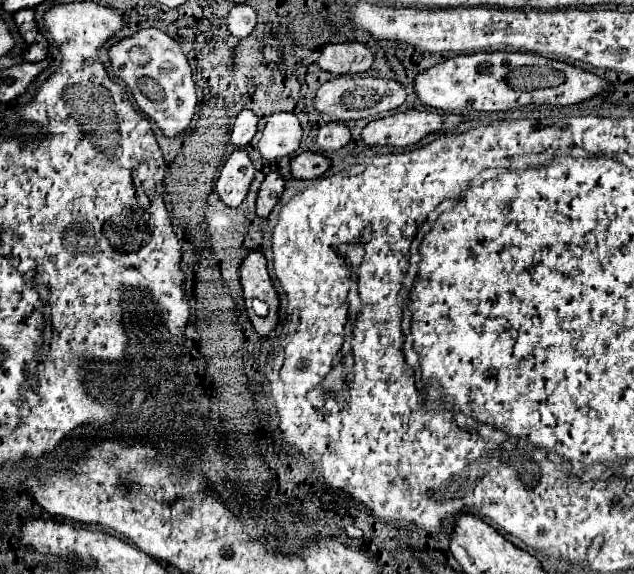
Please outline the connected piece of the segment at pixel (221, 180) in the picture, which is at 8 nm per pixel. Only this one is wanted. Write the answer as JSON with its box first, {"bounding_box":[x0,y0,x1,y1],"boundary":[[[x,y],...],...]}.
{"bounding_box":[216,149,254,207],"boundary":[[[236,149],[224,163],[220,177],[216,181],[216,191],[228,207],[238,207],[254,179],[254,167],[244,149]]]}

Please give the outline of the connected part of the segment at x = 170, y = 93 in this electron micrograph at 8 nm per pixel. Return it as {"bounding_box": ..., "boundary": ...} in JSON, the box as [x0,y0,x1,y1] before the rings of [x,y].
{"bounding_box":[108,27,198,137],"boundary":[[[148,27],[114,43],[108,49],[108,55],[112,73],[126,83],[142,113],[154,119],[164,135],[174,137],[190,125],[198,99],[188,59],[184,57],[176,39],[160,29]]]}

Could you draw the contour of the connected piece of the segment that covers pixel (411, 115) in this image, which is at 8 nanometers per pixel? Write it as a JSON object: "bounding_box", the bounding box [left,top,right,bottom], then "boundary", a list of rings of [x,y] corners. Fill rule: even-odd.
{"bounding_box":[362,111,462,147],"boundary":[[[440,111],[394,113],[390,117],[370,121],[362,129],[362,141],[368,145],[408,147],[418,143],[432,131],[448,131],[460,121],[462,117],[458,113],[440,113]]]}

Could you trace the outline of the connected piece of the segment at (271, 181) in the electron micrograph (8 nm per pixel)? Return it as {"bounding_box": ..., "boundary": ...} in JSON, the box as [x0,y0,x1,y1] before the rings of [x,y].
{"bounding_box":[256,171,284,217],"boundary":[[[276,171],[266,173],[258,197],[256,197],[256,213],[258,217],[268,217],[268,213],[272,211],[272,207],[278,203],[280,195],[284,191],[284,181]]]}

